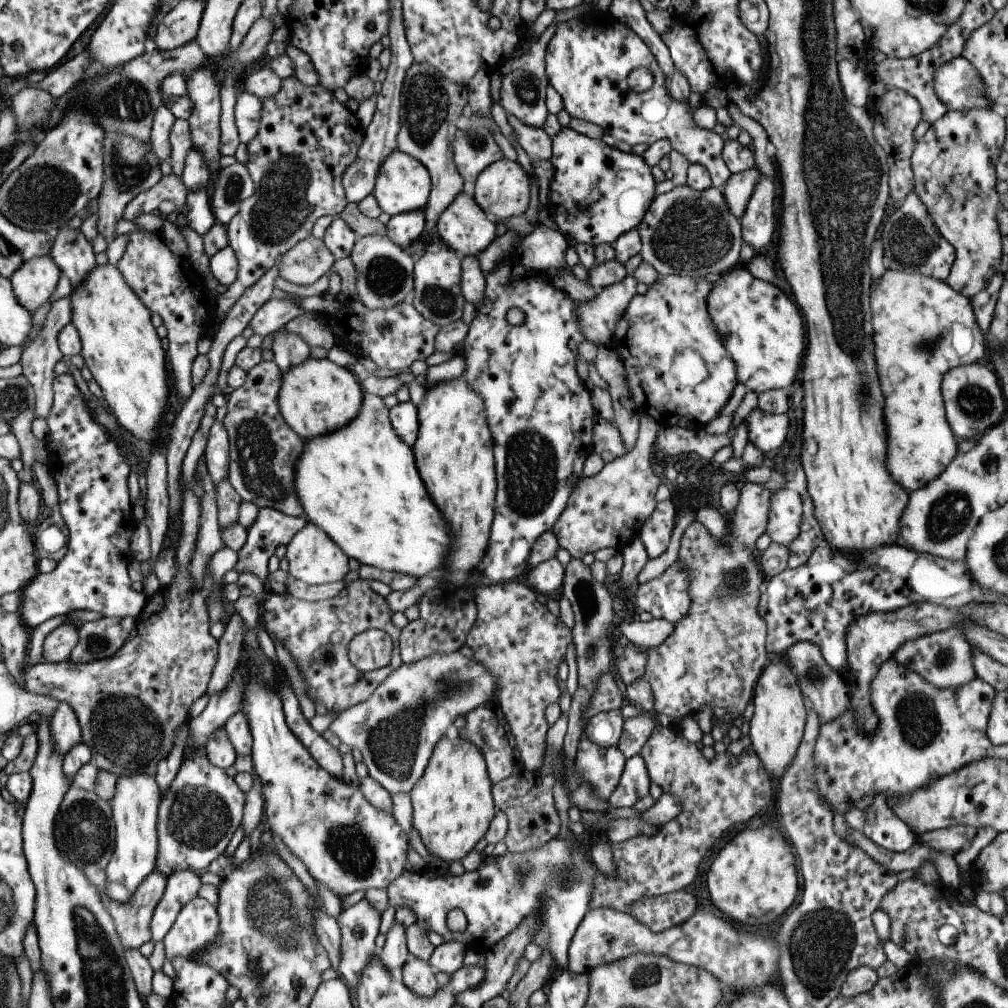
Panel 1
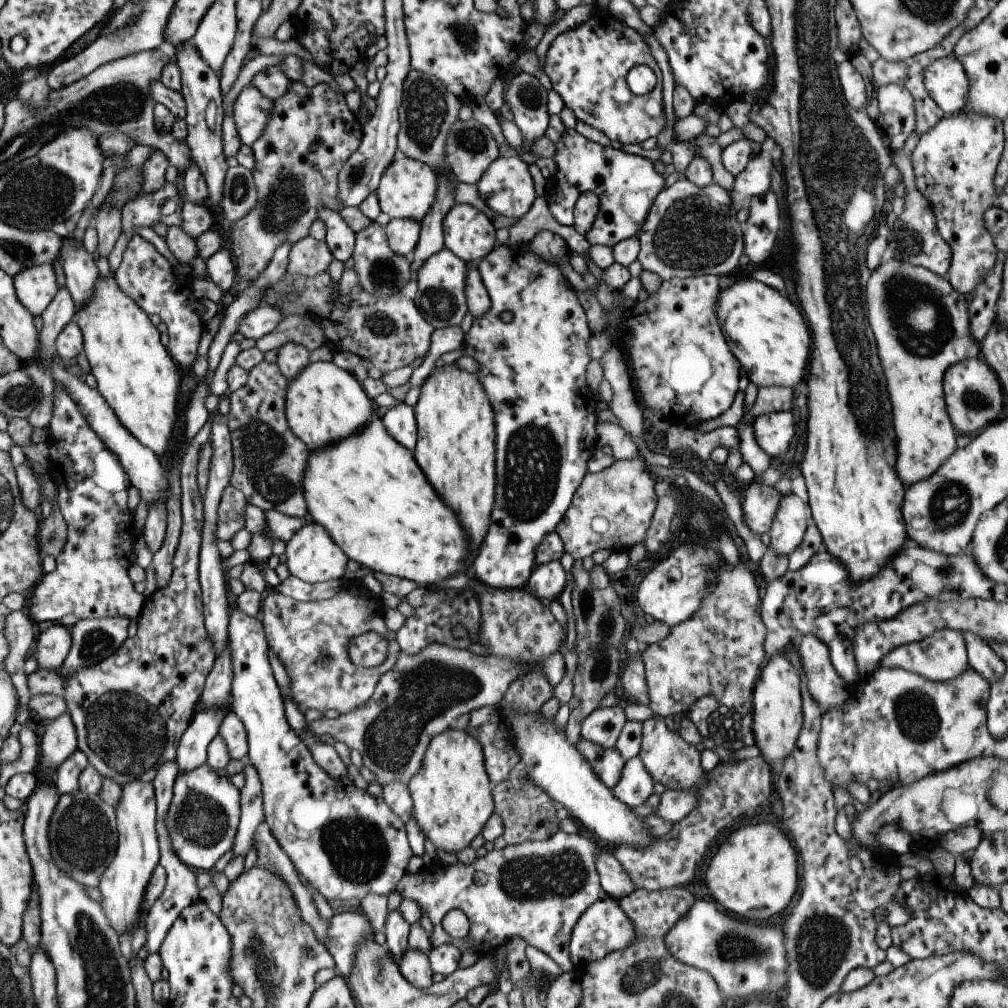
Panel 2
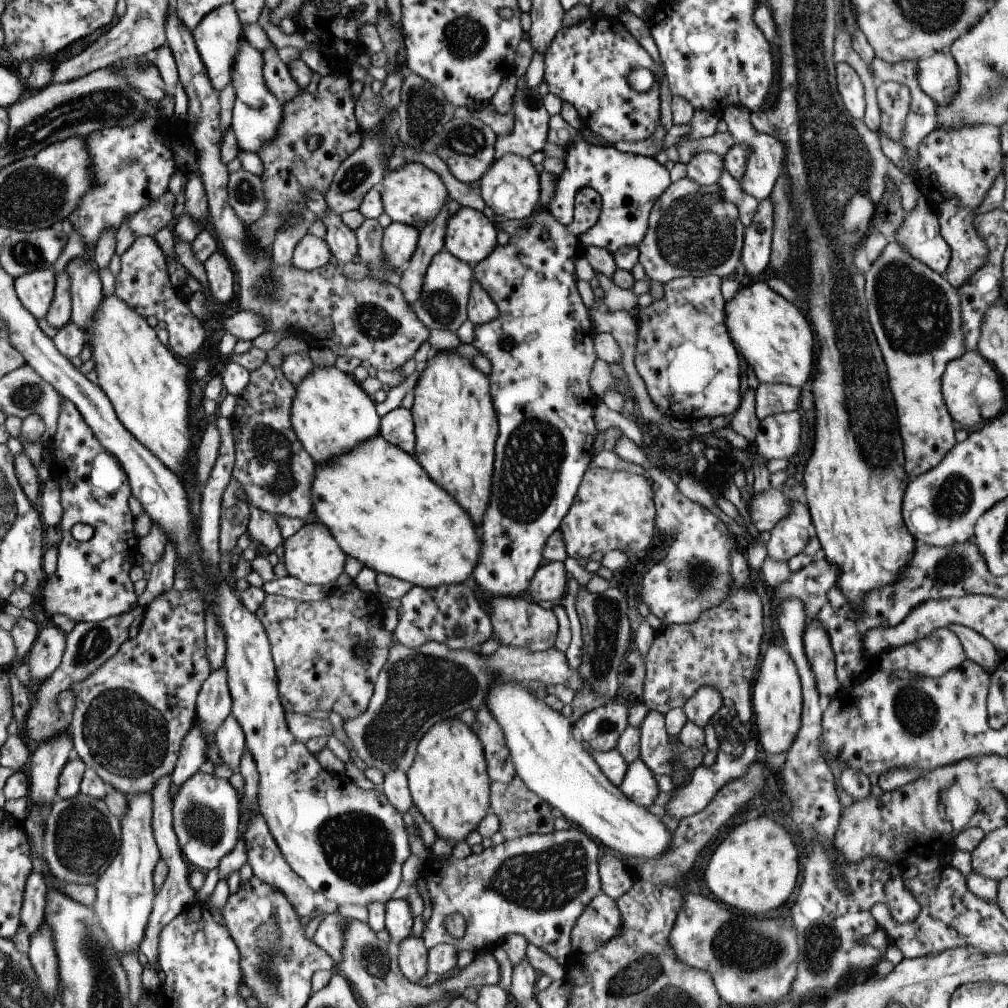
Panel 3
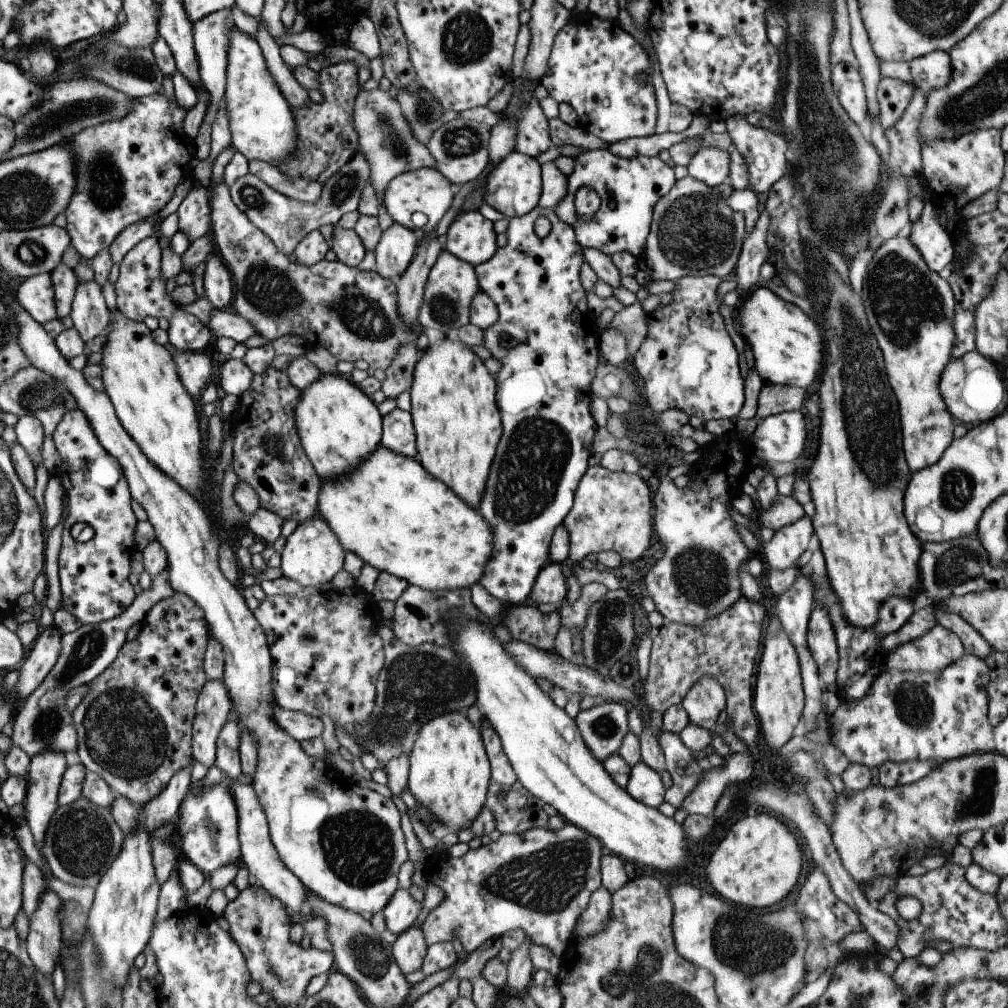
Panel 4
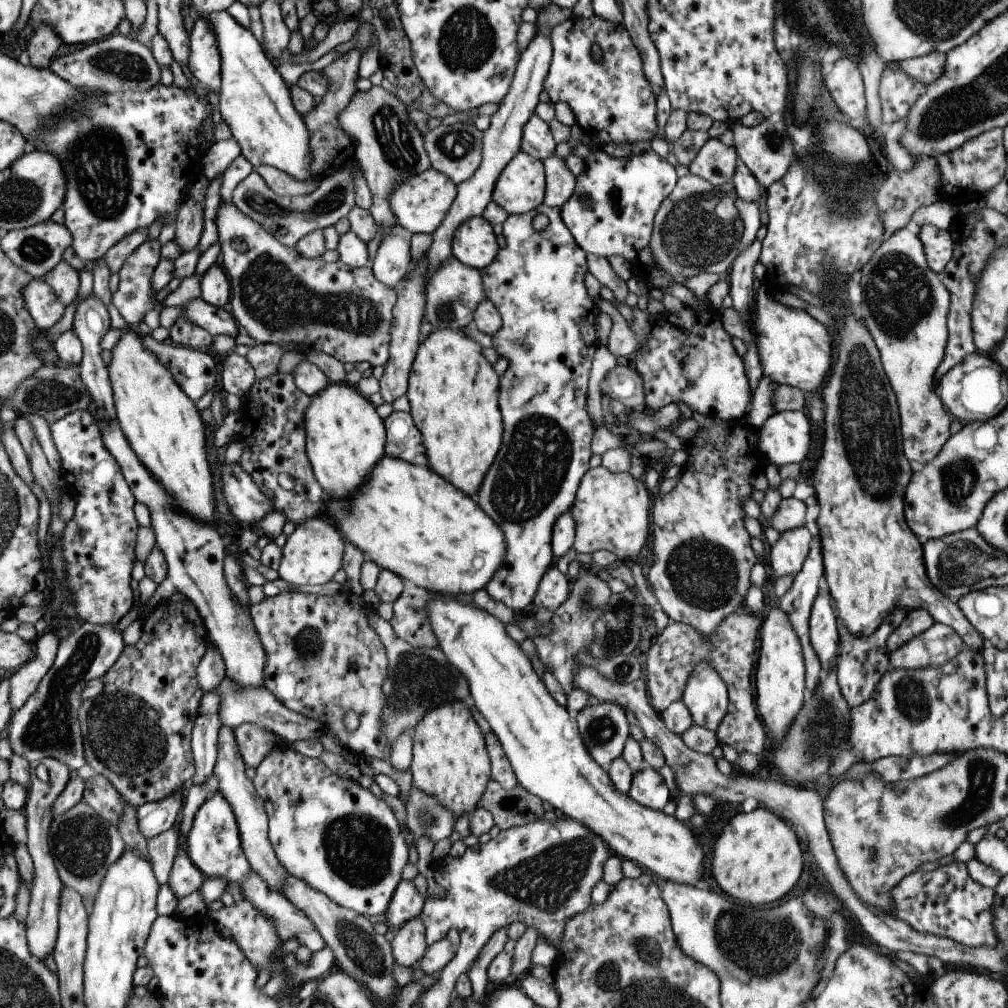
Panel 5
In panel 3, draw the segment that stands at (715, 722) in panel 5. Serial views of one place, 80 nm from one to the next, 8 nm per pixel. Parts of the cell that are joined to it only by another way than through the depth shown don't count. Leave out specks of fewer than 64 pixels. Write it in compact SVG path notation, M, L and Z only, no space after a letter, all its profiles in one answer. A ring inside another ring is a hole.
M705 684L695 690L689 700L685 700L682 710L688 722L704 729L709 722L718 719L720 708L722 708L722 701L719 692Z

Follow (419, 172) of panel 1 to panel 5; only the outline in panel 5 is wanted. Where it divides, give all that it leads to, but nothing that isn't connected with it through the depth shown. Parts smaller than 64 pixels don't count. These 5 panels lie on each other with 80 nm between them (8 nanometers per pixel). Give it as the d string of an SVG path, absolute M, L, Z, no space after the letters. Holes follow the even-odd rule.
M429 168L417 173L413 178L403 180L395 186L389 198L391 212L400 227L407 229L412 235L415 233L430 234L439 226L445 214L449 211L456 196L456 185L443 174Z

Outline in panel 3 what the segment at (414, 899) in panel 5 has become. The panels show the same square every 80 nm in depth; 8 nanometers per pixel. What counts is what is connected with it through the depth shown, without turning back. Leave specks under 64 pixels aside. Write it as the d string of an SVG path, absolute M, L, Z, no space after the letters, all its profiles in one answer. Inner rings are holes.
M393 899L385 903L384 929L389 935L389 943L397 945L410 935L413 920L409 904L404 899Z

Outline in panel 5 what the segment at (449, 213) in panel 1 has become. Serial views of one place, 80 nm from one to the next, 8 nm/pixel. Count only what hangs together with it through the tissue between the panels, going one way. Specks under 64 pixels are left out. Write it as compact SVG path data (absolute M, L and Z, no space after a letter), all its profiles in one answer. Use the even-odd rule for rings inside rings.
M480 215L465 220L451 236L451 255L460 264L477 271L491 264L497 252L492 226Z

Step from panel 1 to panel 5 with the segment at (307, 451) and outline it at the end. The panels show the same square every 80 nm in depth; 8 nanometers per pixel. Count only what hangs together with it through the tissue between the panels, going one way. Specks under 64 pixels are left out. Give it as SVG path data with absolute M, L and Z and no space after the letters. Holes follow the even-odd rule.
M381 456L381 460L377 460L375 468L371 470L371 476L367 478L367 482L349 498L349 500L329 500L326 502L323 499L322 511L329 512L329 516L333 518L335 524L339 526L339 532L341 536L345 536L345 540L349 540L357 550L361 550L361 553L371 562L375 562L380 570L389 570L392 574L395 574L402 580L411 582L414 586L423 588L433 594L453 594L453 596L459 596L459 594L471 594L475 592L477 588L485 588L487 582L490 582L491 576L495 576L495 570L499 568L499 564L503 562L503 554L505 554L505 538L503 534L499 532L499 528L491 522L491 518L487 518L483 514L483 510L479 510L479 506L469 500L467 496L463 496L459 490L455 490L449 482L441 480L441 476L438 476L433 470L427 470L423 466L417 466L409 464L409 462L403 462L403 460L397 460L397 458L391 458L391 456Z

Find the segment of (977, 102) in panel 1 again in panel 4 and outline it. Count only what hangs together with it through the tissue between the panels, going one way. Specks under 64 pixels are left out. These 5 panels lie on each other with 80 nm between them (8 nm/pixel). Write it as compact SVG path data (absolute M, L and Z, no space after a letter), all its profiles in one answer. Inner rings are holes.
M934 51L927 55L909 60L909 72L912 84L922 94L935 88L943 88L949 80L949 56L944 51Z

